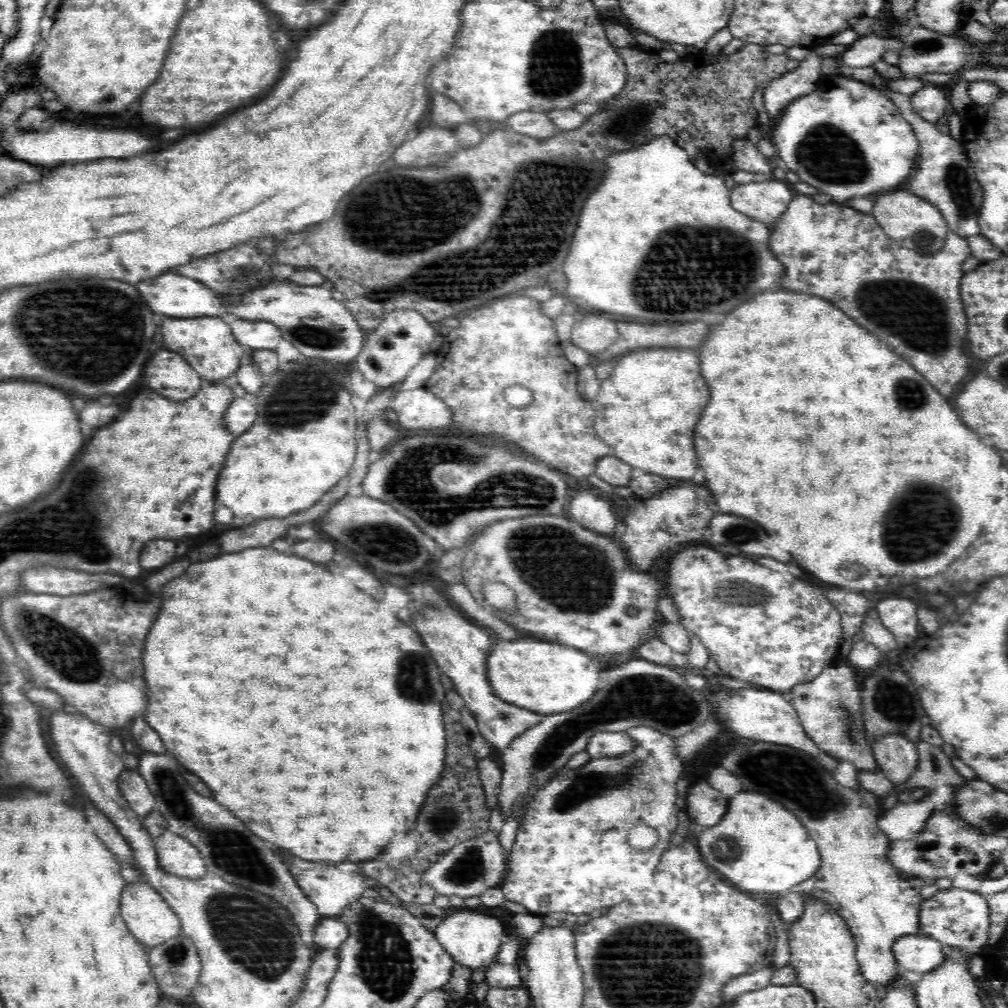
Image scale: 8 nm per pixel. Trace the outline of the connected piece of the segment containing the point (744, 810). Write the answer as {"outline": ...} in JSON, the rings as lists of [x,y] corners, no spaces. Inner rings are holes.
{"outline":[[[752,790],[736,794],[722,820],[706,827],[696,840],[704,861],[728,883],[746,892],[778,894],[793,889],[821,865],[818,848],[800,820],[776,800]]]}

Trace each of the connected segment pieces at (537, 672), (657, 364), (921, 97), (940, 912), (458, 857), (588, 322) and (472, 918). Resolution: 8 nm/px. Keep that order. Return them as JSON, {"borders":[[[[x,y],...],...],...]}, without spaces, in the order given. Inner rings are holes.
{"borders":[[[[498,639],[484,652],[484,676],[494,696],[510,706],[545,715],[570,710],[589,700],[598,688],[601,669],[584,651],[544,639]]],[[[652,348],[652,350],[638,350],[638,352],[632,352],[623,355],[617,359],[618,364],[611,372],[610,376],[600,381],[598,396],[594,399],[596,402],[596,410],[598,414],[595,418],[595,430],[598,437],[602,442],[609,446],[609,450],[612,450],[612,457],[618,458],[626,465],[632,466],[633,469],[638,470],[644,474],[652,474],[656,477],[664,477],[668,479],[677,480],[678,483],[690,482],[696,477],[696,470],[698,470],[698,464],[696,464],[696,456],[694,452],[694,446],[692,446],[692,430],[708,402],[708,390],[704,390],[704,382],[700,382],[700,376],[696,374],[696,356],[686,352],[686,350],[658,350],[658,348]]],[[[926,84],[925,87],[910,95],[911,106],[916,111],[918,117],[936,126],[940,124],[942,116],[946,114],[948,98],[946,94],[934,85]]],[[[953,886],[946,890],[938,890],[934,896],[925,900],[919,914],[921,936],[934,938],[966,956],[981,956],[980,952],[988,945],[989,907],[980,893]]],[[[488,830],[480,836],[456,845],[450,853],[445,854],[425,874],[427,884],[433,886],[439,894],[471,897],[482,894],[488,888],[500,886],[507,866],[507,853],[500,842],[500,832]]],[[[586,316],[575,321],[570,339],[576,346],[597,354],[618,340],[618,331],[604,316]]],[[[452,906],[448,912],[446,911],[445,918],[436,928],[434,936],[441,946],[452,954],[456,962],[476,969],[484,965],[488,968],[493,964],[498,948],[508,941],[508,931],[506,923],[488,914],[484,907],[468,909],[465,906]]]]}

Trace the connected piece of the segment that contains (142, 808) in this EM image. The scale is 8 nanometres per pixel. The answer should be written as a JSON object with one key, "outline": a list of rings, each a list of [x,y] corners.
{"outline":[[[124,769],[117,780],[119,791],[128,806],[141,817],[155,808],[155,798],[146,779],[137,770]]]}

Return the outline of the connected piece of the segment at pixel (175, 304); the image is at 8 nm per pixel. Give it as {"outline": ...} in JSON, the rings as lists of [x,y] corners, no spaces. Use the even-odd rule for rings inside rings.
{"outline":[[[164,274],[160,278],[154,278],[152,282],[140,282],[136,286],[138,294],[144,298],[148,308],[154,314],[164,314],[168,318],[196,318],[196,316],[218,316],[218,314],[228,314],[228,309],[216,301],[210,291],[200,285],[198,281],[189,278],[182,278],[176,274]]]}

